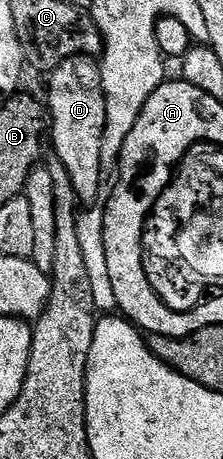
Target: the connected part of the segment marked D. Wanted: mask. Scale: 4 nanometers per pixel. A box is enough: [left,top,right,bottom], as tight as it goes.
[46,56,106,203]

